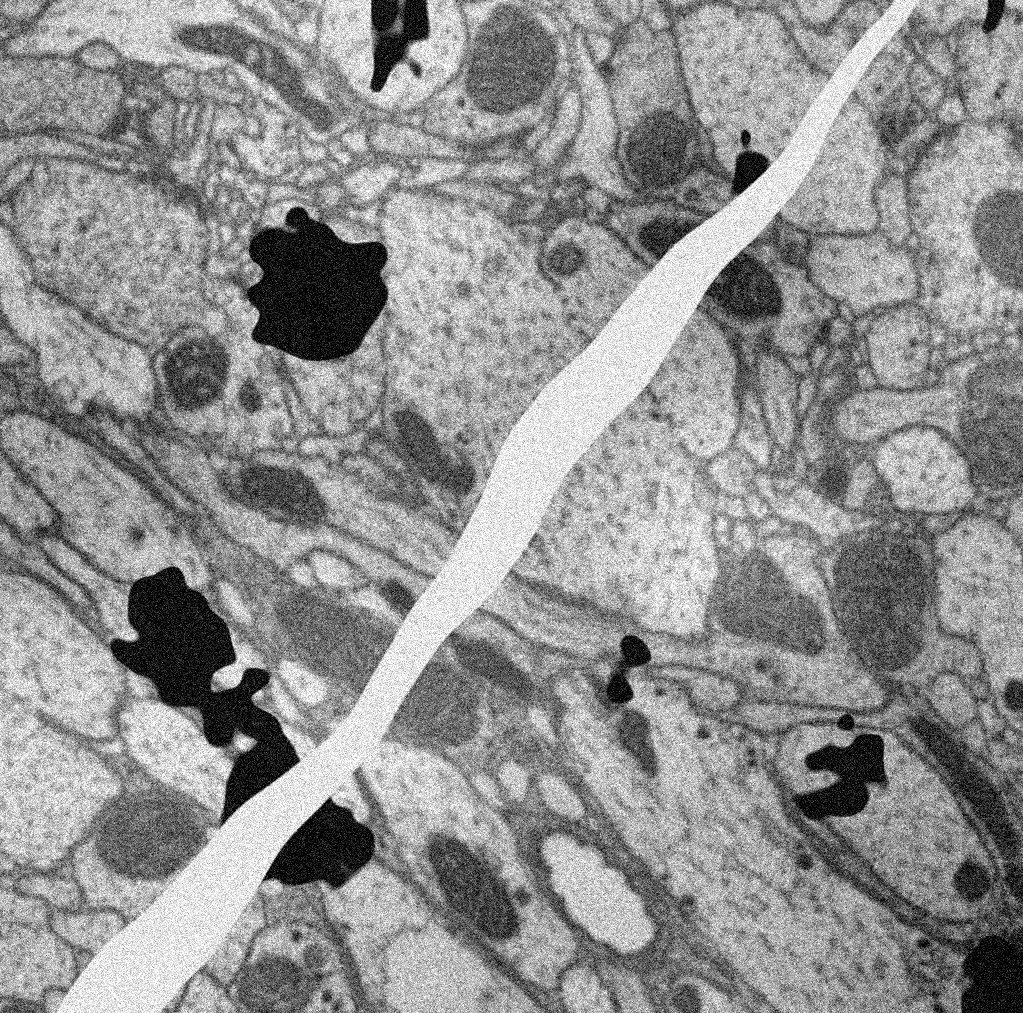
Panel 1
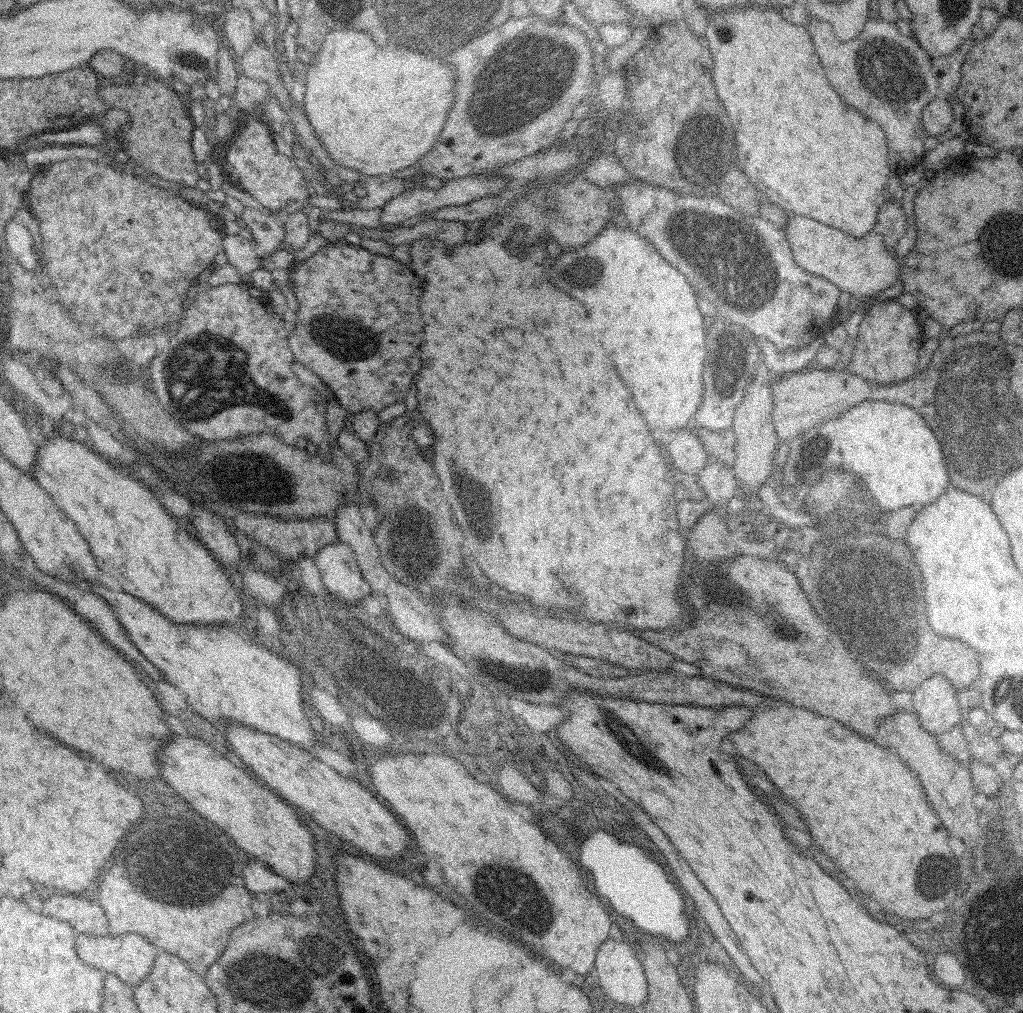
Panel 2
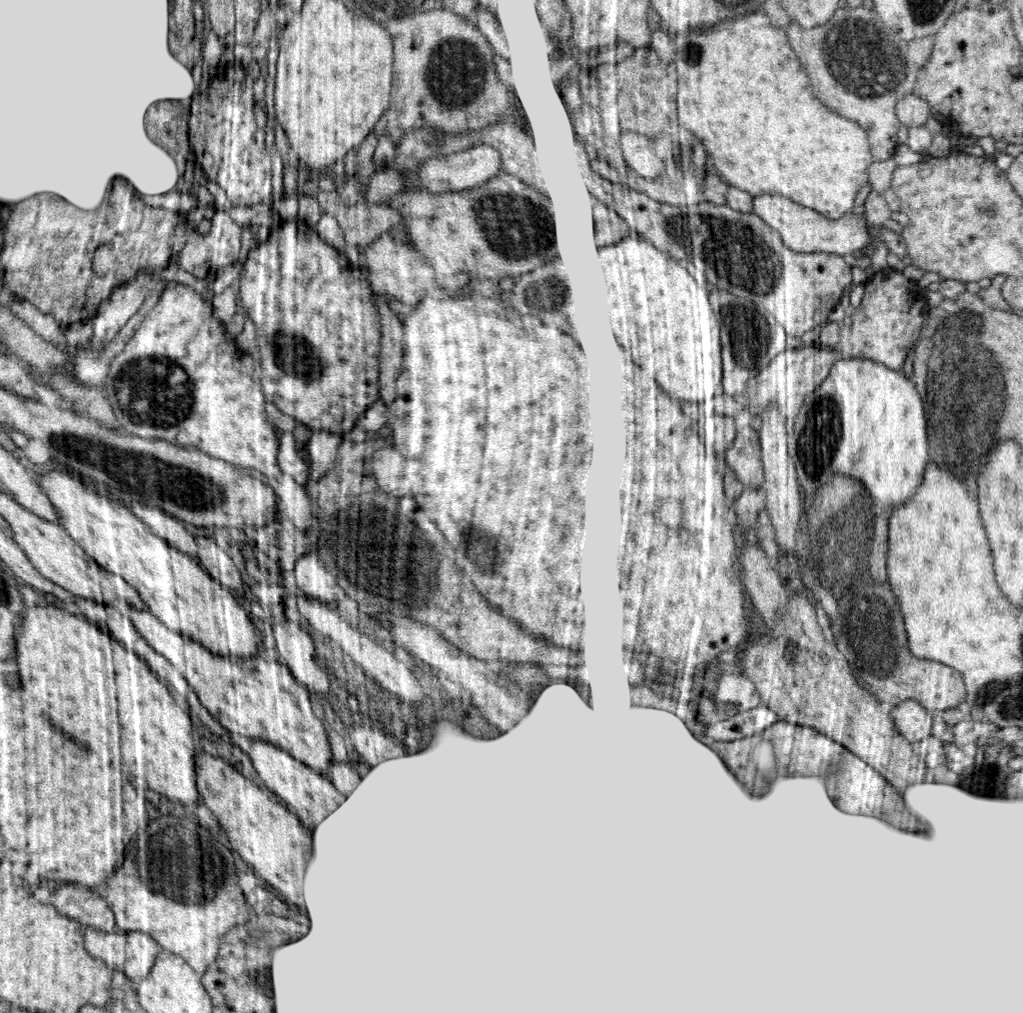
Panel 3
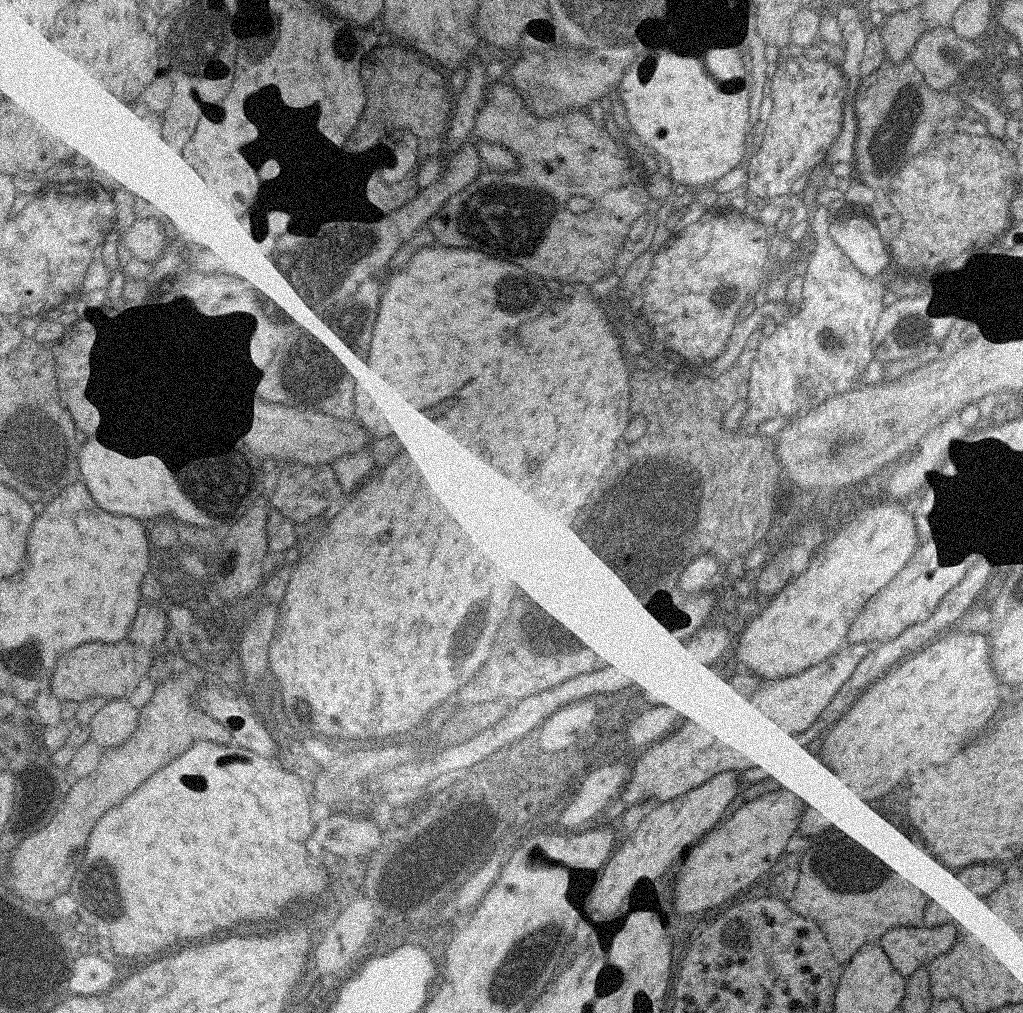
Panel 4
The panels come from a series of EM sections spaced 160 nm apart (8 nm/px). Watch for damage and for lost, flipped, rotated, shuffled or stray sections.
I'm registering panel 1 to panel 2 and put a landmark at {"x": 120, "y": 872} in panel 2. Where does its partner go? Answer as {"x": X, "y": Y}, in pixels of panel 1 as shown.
{"x": 85, "y": 847}

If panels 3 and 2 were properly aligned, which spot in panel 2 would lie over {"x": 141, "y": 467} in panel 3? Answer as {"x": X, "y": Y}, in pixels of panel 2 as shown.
{"x": 172, "y": 450}

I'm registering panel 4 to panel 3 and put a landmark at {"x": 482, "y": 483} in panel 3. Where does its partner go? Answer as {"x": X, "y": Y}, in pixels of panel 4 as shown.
{"x": 557, "y": 459}

